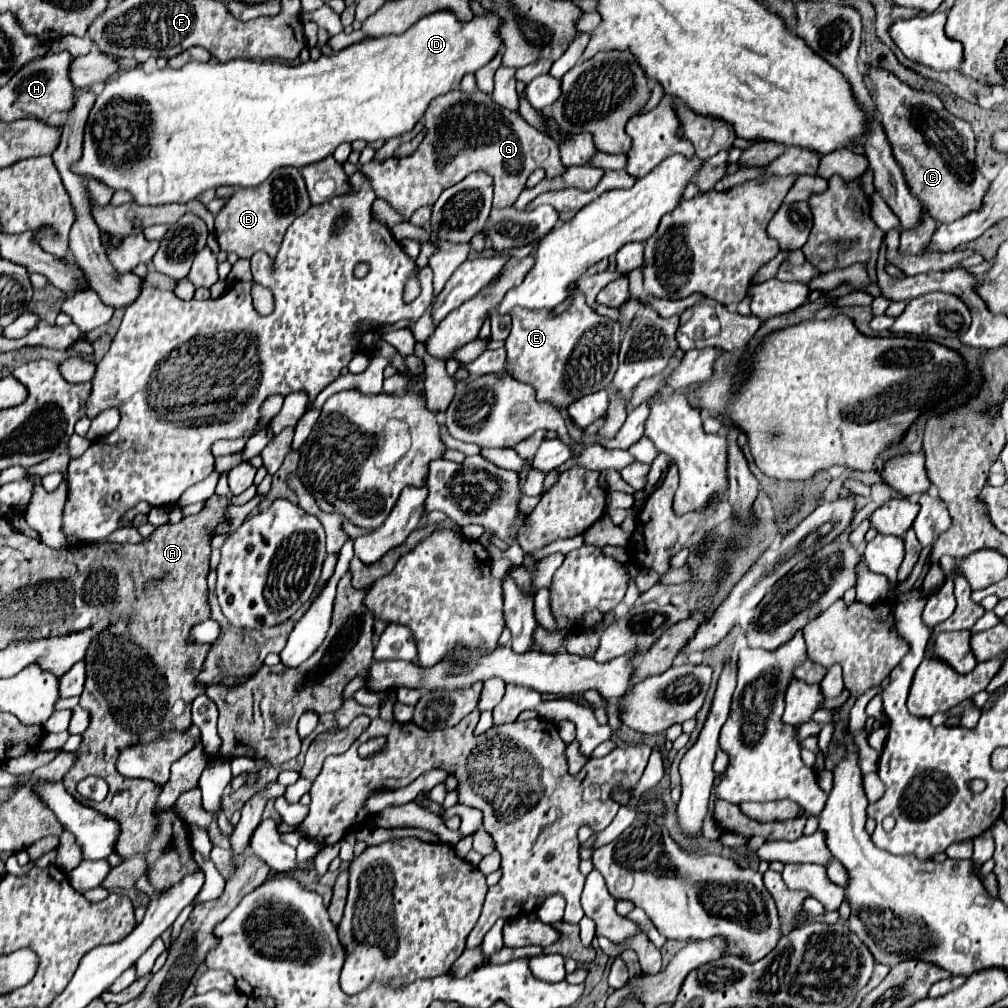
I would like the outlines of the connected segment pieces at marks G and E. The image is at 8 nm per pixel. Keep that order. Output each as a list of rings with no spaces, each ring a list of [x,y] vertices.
[[[456,90],[442,94],[430,102],[424,120],[426,136],[410,156],[382,162],[372,160],[358,166],[358,172],[362,172],[374,188],[376,198],[390,202],[406,220],[418,208],[434,204],[446,188],[478,170],[494,178],[494,208],[512,206],[536,168],[542,166],[548,178],[564,172],[558,144],[544,132],[532,128],[520,114],[496,104],[492,96],[484,92]]]
[[[570,286],[572,304],[562,314],[552,314],[552,310],[522,310],[514,308],[512,316],[512,332],[506,338],[506,372],[514,376],[518,382],[532,384],[538,390],[540,402],[550,402],[556,410],[568,408],[572,402],[604,390],[614,378],[614,370],[618,368],[618,346],[620,346],[620,324],[612,322],[604,316],[598,316],[590,306],[584,302],[582,292],[574,292]]]

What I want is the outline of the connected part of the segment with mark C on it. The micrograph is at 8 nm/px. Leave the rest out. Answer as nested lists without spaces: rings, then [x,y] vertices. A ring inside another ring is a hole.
[[[870,68],[868,78],[876,84],[878,120],[892,146],[892,154],[902,168],[908,188],[924,210],[936,222],[954,222],[956,218],[978,210],[990,182],[974,168],[976,138],[972,126],[966,120],[952,116],[936,94],[914,90],[888,70]]]

